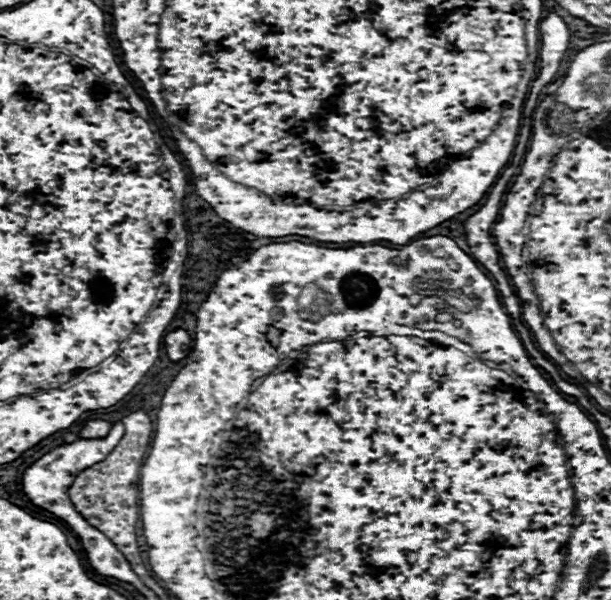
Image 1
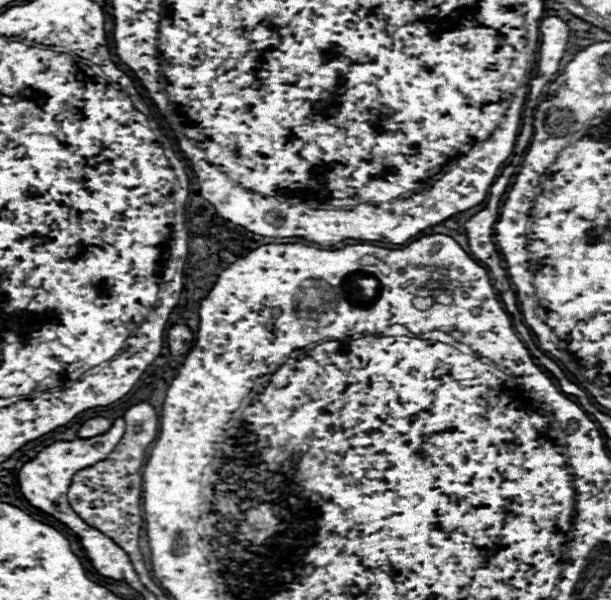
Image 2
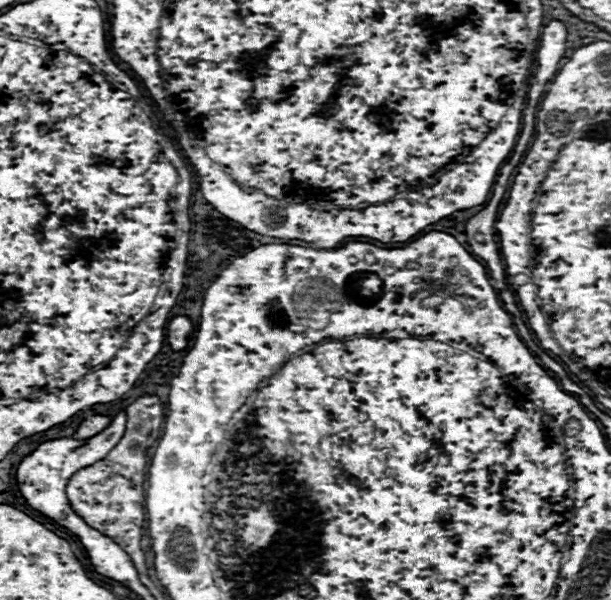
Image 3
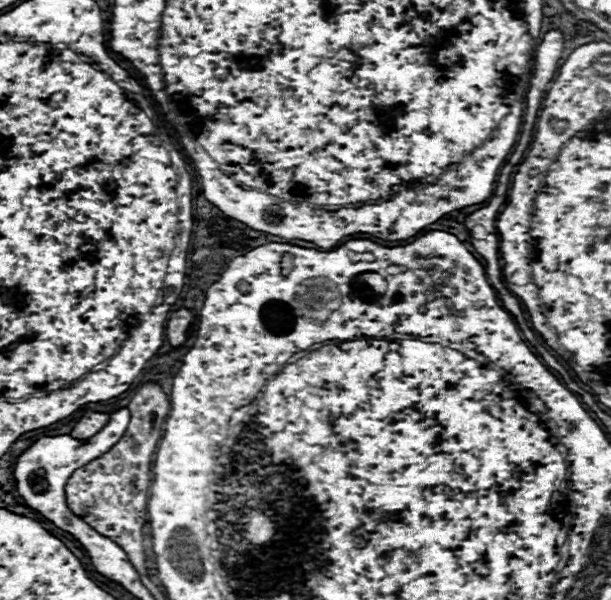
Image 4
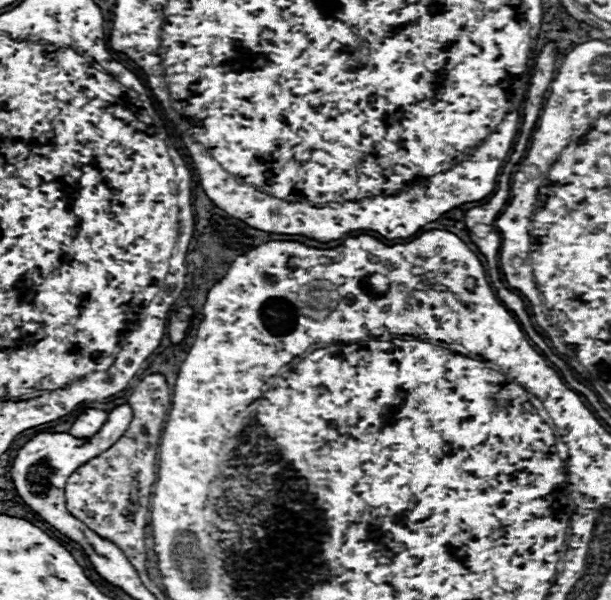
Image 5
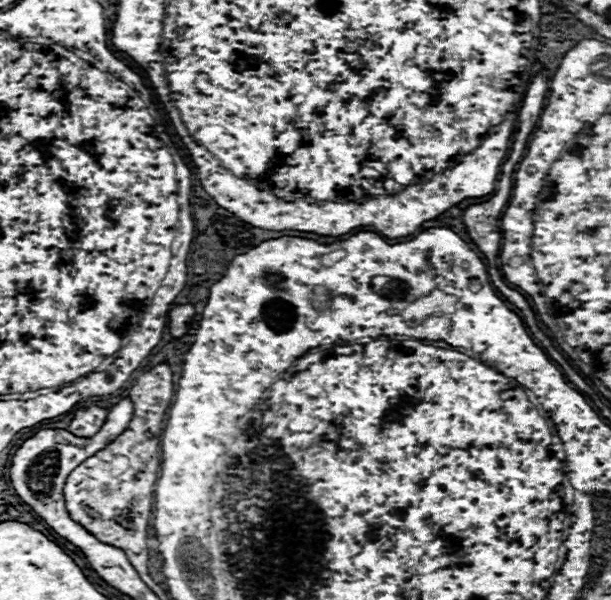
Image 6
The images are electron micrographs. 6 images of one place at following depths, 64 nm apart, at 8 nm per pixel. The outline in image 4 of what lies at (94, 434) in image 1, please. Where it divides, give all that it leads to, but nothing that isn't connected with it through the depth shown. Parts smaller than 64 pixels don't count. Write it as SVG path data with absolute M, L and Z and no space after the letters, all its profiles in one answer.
M88 412L78 420L78 424L72 428L70 434L74 438L78 438L78 440L86 440L86 438L94 436L96 432L100 432L106 426L106 422L108 422L108 414L104 414L104 412Z

